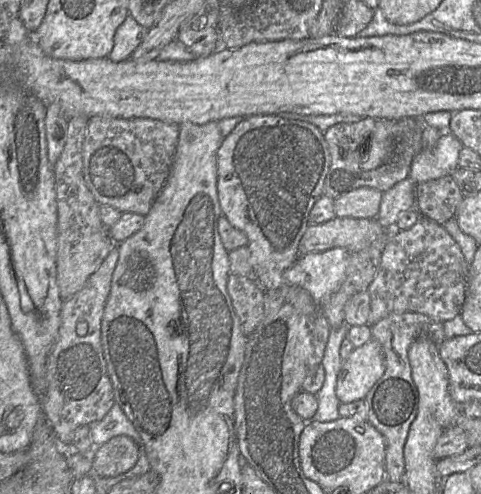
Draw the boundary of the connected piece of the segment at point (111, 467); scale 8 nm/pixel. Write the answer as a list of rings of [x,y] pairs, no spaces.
[[[119,435],[97,446],[92,452],[91,459],[95,476],[116,477],[135,465],[138,448],[131,438]]]

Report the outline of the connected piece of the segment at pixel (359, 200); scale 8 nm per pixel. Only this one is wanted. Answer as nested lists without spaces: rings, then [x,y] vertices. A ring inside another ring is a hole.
[[[370,187],[354,189],[334,200],[338,218],[374,219],[378,216],[383,193]]]

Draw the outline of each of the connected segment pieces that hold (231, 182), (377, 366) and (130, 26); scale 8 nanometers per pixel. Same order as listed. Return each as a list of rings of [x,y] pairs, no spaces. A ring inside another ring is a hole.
[[[252,115],[242,118],[223,138],[217,150],[217,195],[222,215],[247,236],[253,277],[264,290],[284,283],[283,272],[298,258],[298,245],[309,224],[309,214],[324,193],[331,157],[324,133],[305,121],[282,116]]]
[[[371,338],[358,348],[354,348],[349,357],[343,361],[339,370],[335,393],[340,403],[364,400],[373,385],[385,372],[385,358],[381,344]]]
[[[128,14],[124,22],[115,32],[113,49],[107,58],[115,63],[127,60],[146,38],[148,32],[149,29],[139,25]]]

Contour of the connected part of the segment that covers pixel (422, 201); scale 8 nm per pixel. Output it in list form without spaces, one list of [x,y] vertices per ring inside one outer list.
[[[451,175],[418,184],[415,198],[420,215],[442,225],[455,218],[464,199]]]

